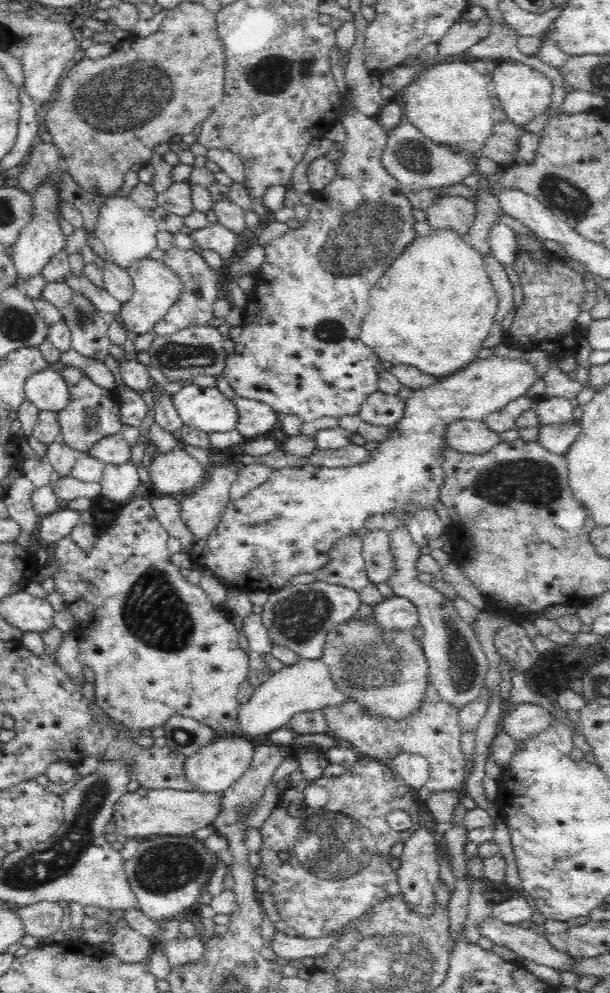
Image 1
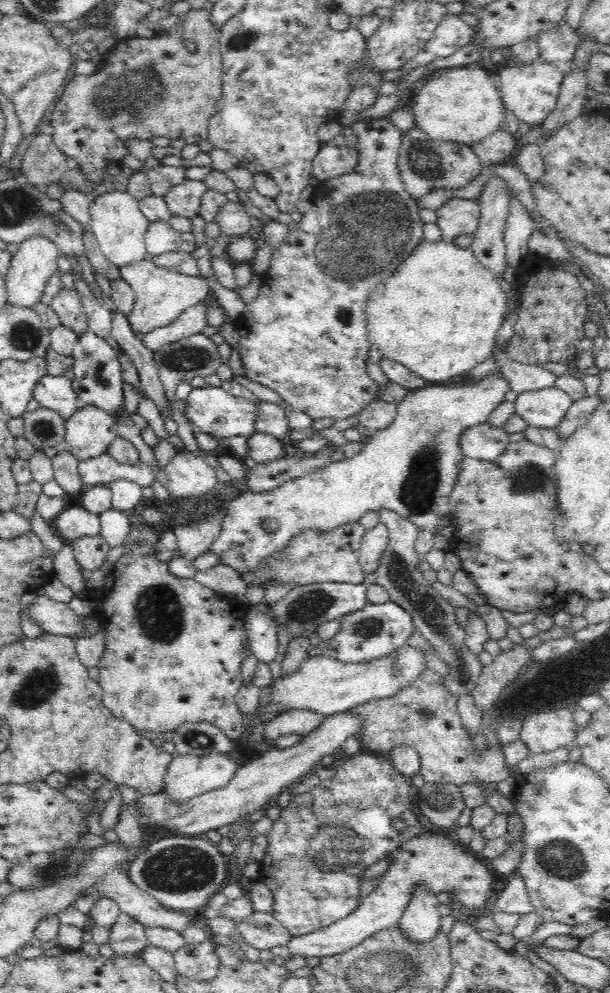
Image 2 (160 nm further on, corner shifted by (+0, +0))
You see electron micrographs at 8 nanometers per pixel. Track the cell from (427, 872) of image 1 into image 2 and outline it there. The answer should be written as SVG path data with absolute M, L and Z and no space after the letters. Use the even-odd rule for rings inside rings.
M421 885L414 888L414 896L399 920L398 926L404 937L408 937L412 943L428 943L433 940L441 928L442 917L438 905L436 894Z

